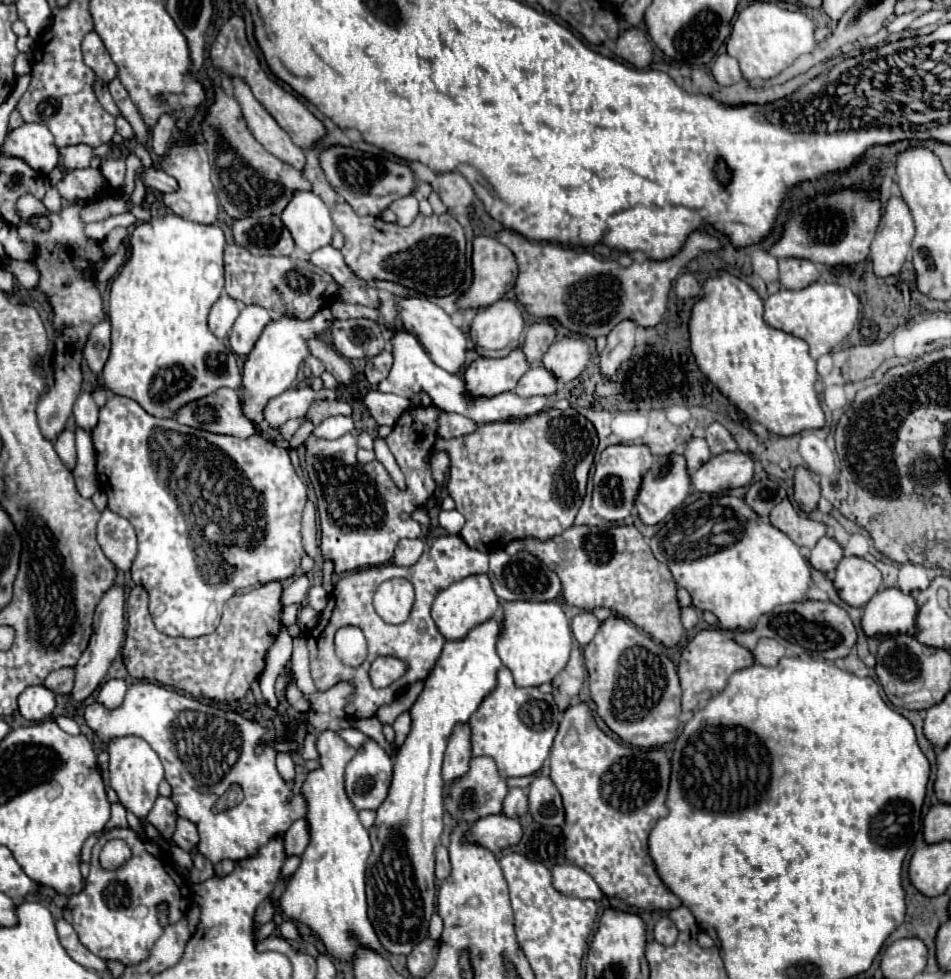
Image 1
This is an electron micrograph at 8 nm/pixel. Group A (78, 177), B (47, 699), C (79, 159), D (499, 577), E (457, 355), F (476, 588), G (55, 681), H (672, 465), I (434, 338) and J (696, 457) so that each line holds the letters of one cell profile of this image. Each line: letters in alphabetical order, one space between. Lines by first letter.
A
B
C
D
E I
F
G
H
J

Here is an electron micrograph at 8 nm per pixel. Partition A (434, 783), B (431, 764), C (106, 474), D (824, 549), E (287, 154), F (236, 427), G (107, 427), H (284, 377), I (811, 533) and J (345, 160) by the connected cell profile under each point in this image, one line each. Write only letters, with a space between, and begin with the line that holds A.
A B
C G
D
E
F
H
I
J

